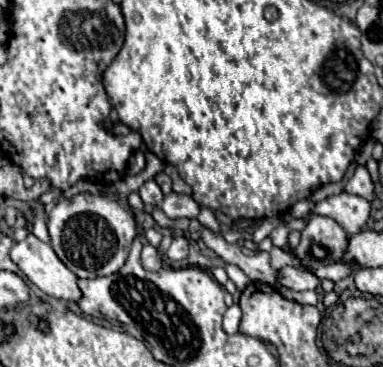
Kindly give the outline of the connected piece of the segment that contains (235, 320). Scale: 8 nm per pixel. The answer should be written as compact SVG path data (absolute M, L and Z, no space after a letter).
M232 304L226 314L224 314L224 332L228 334L236 334L238 332L238 326L240 326L240 320L242 320L242 310L238 304Z

